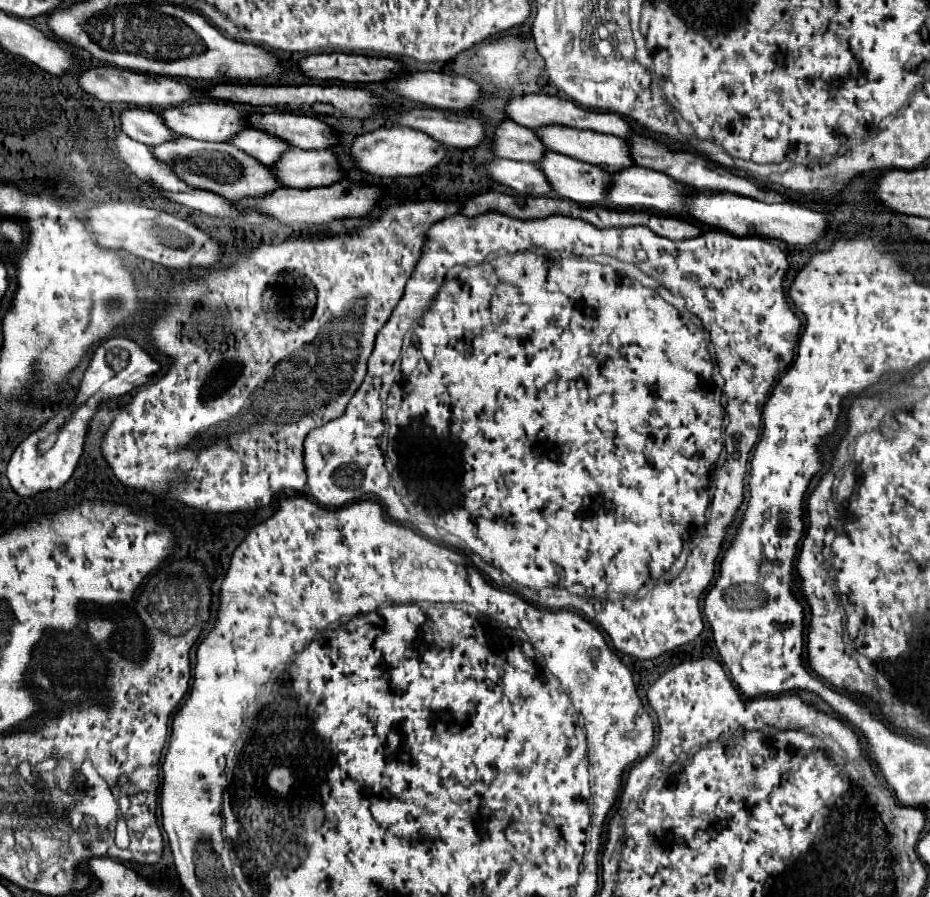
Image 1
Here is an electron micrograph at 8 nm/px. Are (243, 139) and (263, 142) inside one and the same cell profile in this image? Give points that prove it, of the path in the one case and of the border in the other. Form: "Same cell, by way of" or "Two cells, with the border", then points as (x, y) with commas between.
Same cell, by way of (262, 146)

